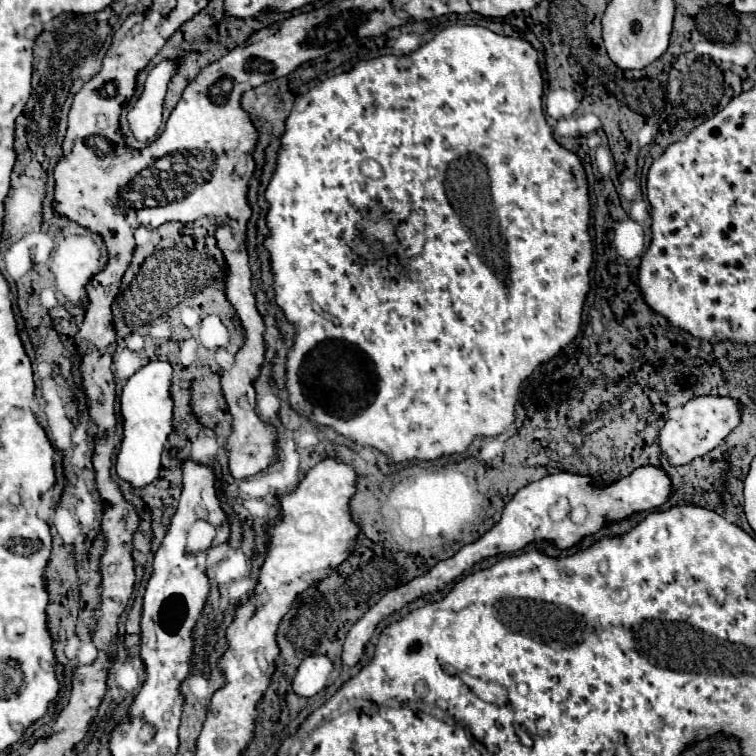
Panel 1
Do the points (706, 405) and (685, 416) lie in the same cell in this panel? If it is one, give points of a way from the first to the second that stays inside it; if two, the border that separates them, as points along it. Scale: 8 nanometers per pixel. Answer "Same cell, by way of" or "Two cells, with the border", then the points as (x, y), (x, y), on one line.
Same cell, by way of (687, 414)

